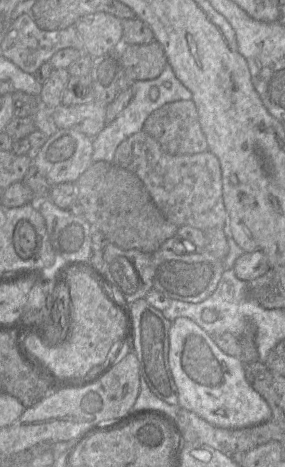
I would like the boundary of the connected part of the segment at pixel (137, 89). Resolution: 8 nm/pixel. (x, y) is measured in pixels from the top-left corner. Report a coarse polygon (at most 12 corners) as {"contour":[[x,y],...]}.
{"contour":[[170,65],[131,85],[128,105],[93,137],[92,162],[118,145],[163,105],[191,100]]}

